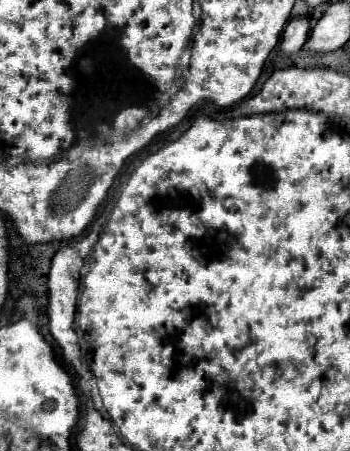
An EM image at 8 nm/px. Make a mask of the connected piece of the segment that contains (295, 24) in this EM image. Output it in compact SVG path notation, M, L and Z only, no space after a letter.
M291 18L283 36L281 36L281 52L295 54L307 40L309 34L309 20L303 18Z

